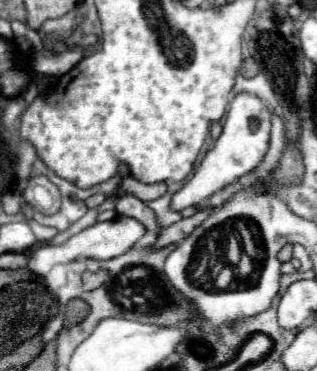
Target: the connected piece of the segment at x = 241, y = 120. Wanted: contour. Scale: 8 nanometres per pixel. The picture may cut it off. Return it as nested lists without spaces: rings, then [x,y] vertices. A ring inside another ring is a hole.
[[[237,94],[229,104],[229,112],[223,122],[221,136],[217,138],[213,148],[205,154],[201,164],[195,168],[195,174],[189,178],[189,182],[185,182],[185,186],[173,196],[171,208],[173,210],[183,210],[187,206],[201,208],[205,206],[207,198],[213,196],[217,190],[225,188],[227,184],[233,184],[243,174],[253,172],[261,164],[261,158],[265,158],[267,154],[269,130],[271,130],[271,120],[265,102],[251,94]]]

